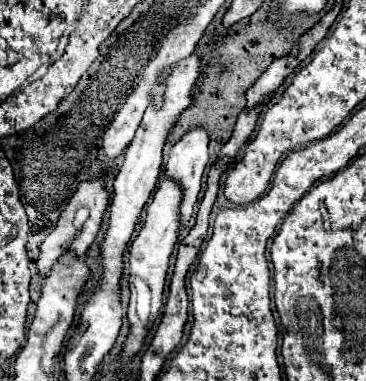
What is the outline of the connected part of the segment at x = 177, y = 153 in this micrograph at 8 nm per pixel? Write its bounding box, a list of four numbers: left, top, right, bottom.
[166,126,208,226]

